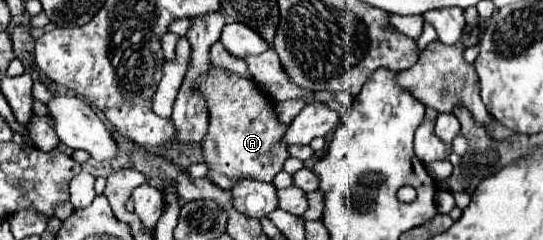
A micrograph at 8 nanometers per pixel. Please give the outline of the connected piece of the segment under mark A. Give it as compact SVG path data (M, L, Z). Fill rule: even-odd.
M210 70L208 76L200 78L200 90L204 90L210 108L210 126L204 136L204 162L210 166L210 180L224 190L232 190L240 178L272 182L288 158L280 146L286 126L276 120L272 100L252 82L232 78L224 70Z

